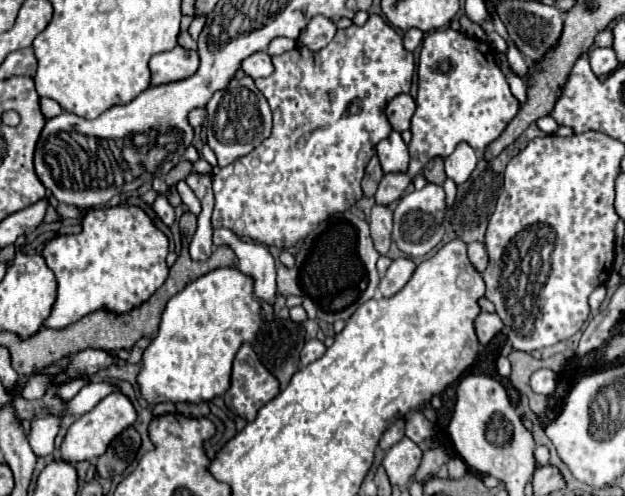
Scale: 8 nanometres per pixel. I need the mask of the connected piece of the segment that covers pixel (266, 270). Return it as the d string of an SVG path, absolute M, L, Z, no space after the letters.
M217 228L213 232L213 244L227 244L235 252L239 260L239 270L253 280L253 292L259 300L269 304L275 302L277 286L275 286L275 260L263 244L239 240L231 230Z

